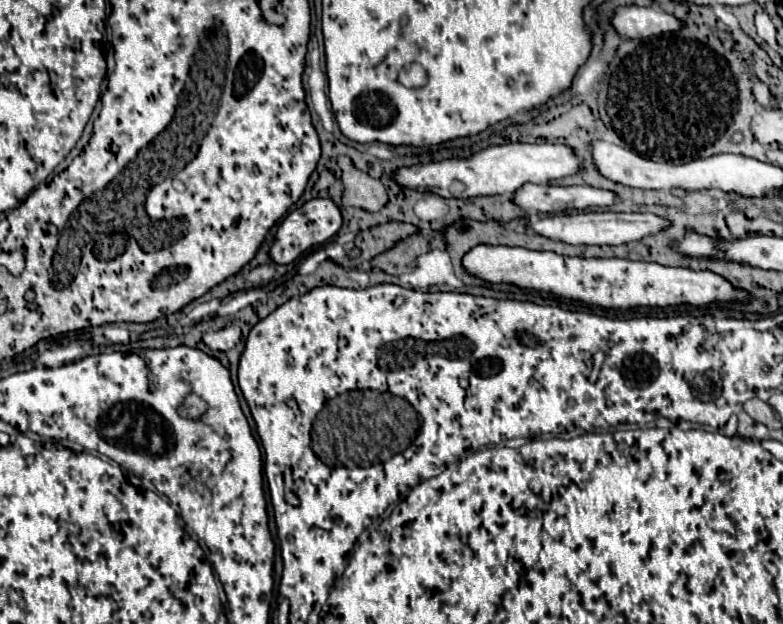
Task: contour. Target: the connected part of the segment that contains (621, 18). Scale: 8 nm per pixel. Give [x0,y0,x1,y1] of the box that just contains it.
[613,7,683,39]

